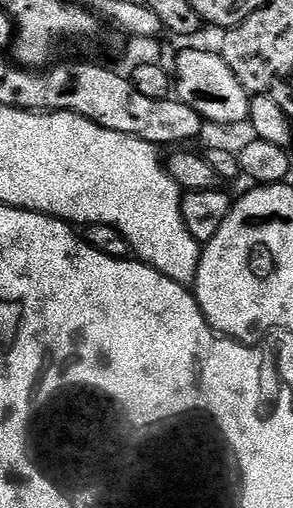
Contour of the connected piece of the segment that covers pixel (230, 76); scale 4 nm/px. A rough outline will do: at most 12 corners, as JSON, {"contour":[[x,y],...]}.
{"contour":[[182,50],[172,90],[207,123],[238,126],[250,91],[221,53]]}

